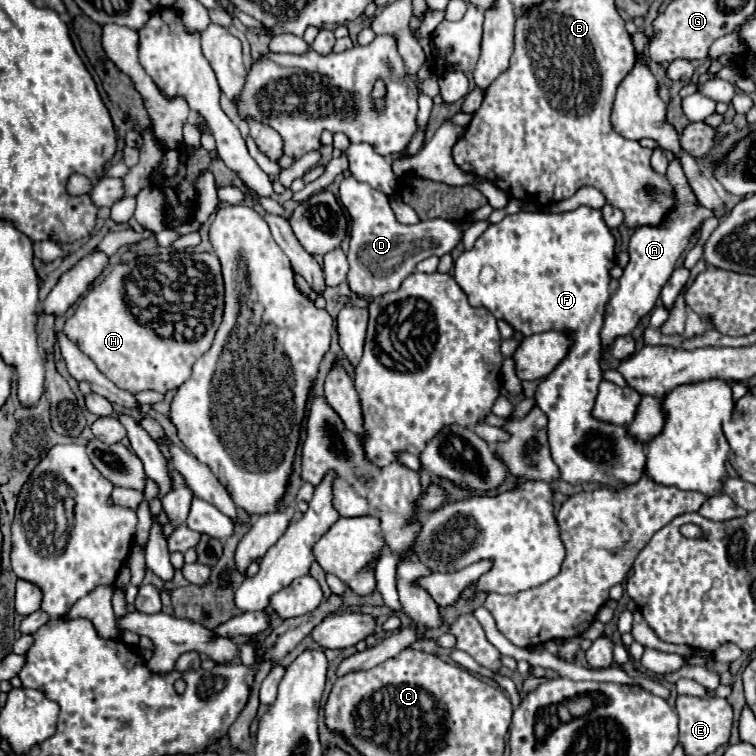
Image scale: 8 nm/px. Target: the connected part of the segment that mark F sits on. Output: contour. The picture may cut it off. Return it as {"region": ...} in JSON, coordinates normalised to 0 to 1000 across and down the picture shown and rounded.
{"region":[[[765,274],[762,279],[743,284],[712,279],[680,282],[669,284],[661,295],[648,298],[632,313],[627,329],[614,332],[601,348],[601,369],[619,390],[622,403],[643,406],[656,422],[672,425],[693,446],[728,435],[759,438],[759,456],[751,472],[709,515],[709,536],[725,549],[725,581],[730,607],[741,618],[743,636],[757,642],[775,636],[788,636],[807,644],[817,644],[823,639],[833,642],[847,634],[854,615],[852,589],[847,583],[836,583],[836,578],[831,578],[828,573],[828,565],[799,562],[780,549],[791,520],[791,507],[796,504],[794,435],[799,425],[799,406],[807,396],[804,361],[812,353],[812,324],[815,319],[799,290],[794,287],[794,279],[780,274]]]}

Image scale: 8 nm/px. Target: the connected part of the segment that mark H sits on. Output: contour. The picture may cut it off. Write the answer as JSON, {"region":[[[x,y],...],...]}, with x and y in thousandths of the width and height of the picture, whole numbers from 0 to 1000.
{"region":[[[238,332],[222,335],[222,340],[228,340],[228,345],[222,345],[222,356],[212,356],[212,369],[206,366],[212,380],[206,380],[206,388],[198,390],[209,390],[209,398],[222,393],[217,401],[228,401],[228,388],[214,388],[217,366],[222,366],[222,372],[233,372],[233,361],[243,361],[243,398],[249,398],[249,403],[243,403],[243,427],[238,438],[206,440],[169,414],[159,377],[164,377],[164,366],[169,364],[169,356],[175,356],[172,348],[148,353],[148,358],[130,377],[119,380],[108,390],[98,417],[85,427],[85,440],[90,448],[124,478],[130,491],[172,520],[185,520],[193,515],[220,520],[235,515],[251,499],[257,478],[278,462],[294,427],[296,374],[288,340],[283,335],[254,335],[254,340],[249,340],[249,332],[243,332],[243,340],[238,340]]]}

